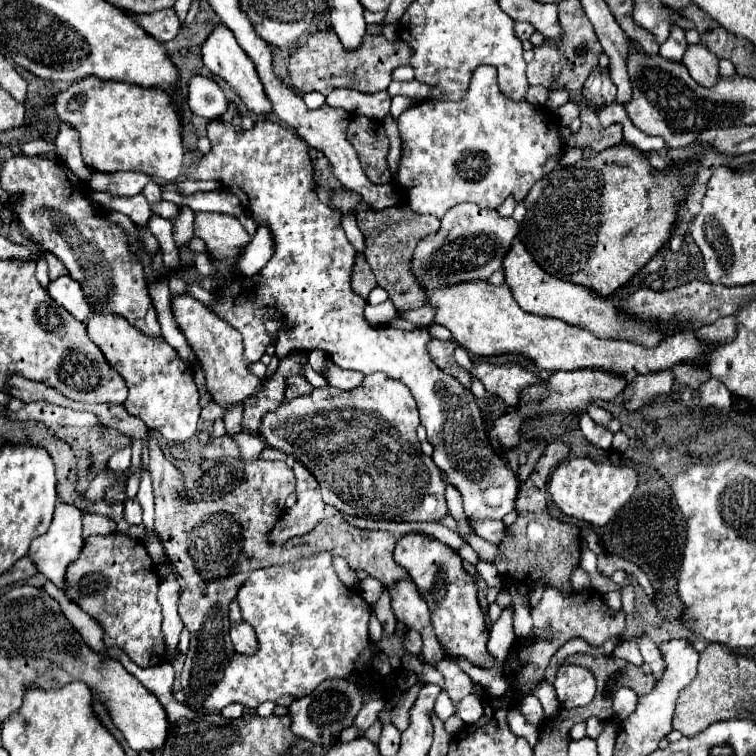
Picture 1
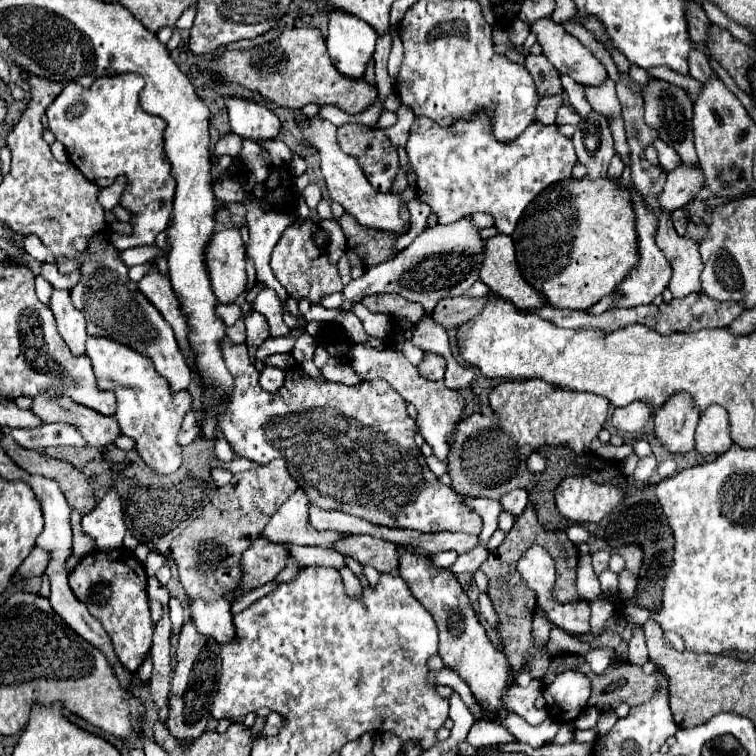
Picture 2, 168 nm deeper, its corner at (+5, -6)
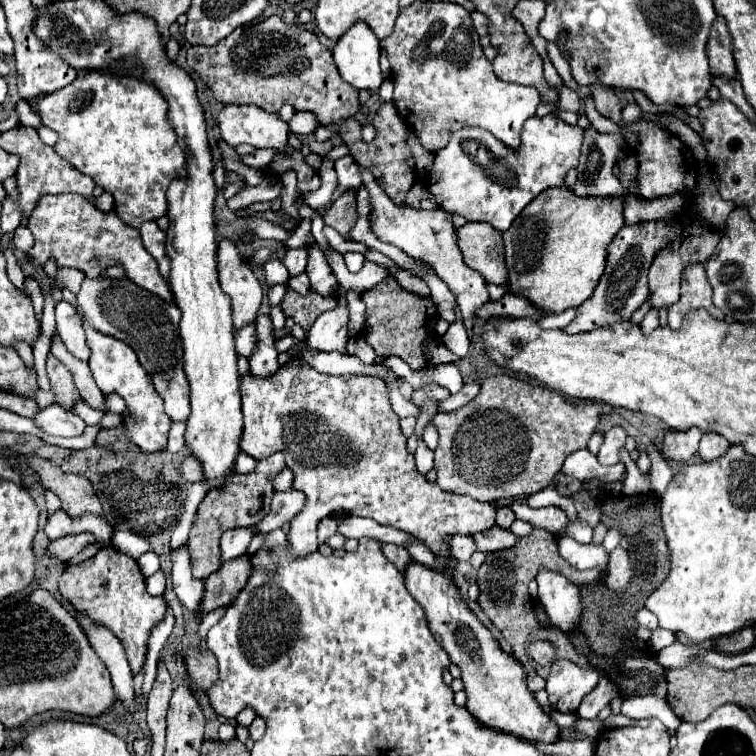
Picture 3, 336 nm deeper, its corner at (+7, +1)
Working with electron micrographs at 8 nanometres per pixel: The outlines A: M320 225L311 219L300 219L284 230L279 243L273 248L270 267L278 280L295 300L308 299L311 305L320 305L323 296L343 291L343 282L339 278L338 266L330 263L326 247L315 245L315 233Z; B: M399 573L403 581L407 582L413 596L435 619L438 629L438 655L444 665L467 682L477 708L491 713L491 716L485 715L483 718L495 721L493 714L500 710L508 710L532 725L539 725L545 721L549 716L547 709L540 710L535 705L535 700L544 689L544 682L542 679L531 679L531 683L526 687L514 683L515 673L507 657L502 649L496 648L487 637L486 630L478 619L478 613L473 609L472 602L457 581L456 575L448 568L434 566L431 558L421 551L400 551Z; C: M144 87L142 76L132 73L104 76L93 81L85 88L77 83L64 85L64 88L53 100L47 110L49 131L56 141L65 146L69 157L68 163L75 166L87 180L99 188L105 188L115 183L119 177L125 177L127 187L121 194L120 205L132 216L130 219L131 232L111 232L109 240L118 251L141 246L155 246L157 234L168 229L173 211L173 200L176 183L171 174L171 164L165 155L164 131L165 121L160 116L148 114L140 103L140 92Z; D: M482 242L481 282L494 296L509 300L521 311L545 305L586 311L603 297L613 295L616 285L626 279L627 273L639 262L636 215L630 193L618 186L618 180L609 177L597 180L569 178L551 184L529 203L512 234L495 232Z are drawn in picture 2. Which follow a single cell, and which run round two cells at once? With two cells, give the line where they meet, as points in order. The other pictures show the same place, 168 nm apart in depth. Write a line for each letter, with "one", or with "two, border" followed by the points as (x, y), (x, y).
A: one
B: two, border (514, 683), (501, 697), (507, 709)
C: one
D: two, border (510, 235), (514, 256), (522, 277), (542, 296), (545, 304)

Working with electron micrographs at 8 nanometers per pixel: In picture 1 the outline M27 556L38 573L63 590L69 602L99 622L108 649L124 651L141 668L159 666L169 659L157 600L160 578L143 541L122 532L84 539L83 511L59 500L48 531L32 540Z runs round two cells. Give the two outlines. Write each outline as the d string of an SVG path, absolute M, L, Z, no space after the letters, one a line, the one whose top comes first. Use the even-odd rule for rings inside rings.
M59 500L48 531L32 540L27 556L35 564L38 573L42 573L57 588L64 590L65 572L69 564L80 557L83 541L83 511L80 511L77 506L68 505Z
M122 532L92 535L84 539L80 557L65 572L66 598L99 622L103 643L108 649L120 649L141 668L166 662L167 648L161 629L163 620L157 600L160 578L153 558L143 541Z

